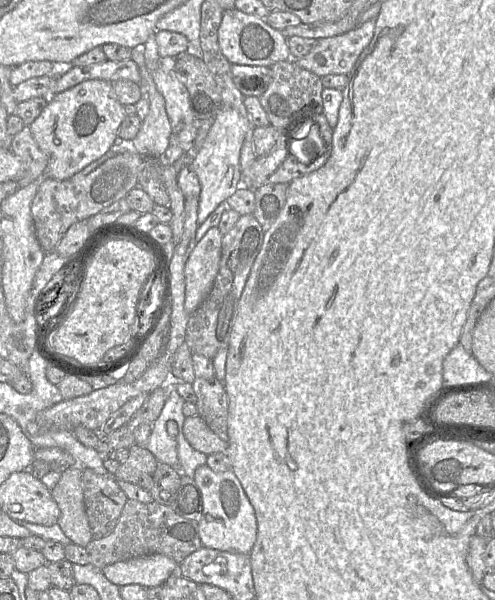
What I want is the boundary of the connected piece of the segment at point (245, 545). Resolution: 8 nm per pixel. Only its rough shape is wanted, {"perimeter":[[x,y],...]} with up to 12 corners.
{"perimeter":[[199,466],[205,547],[249,555],[254,509],[232,470]]}

